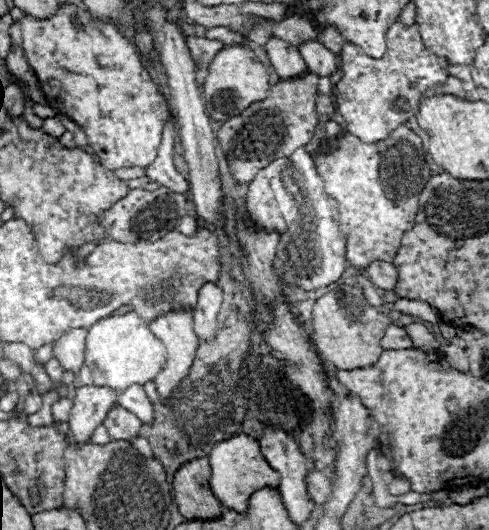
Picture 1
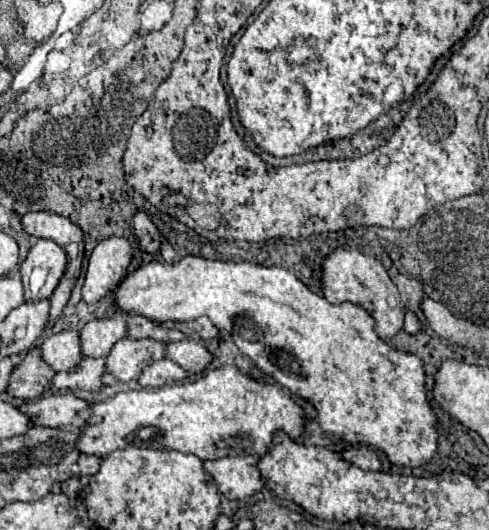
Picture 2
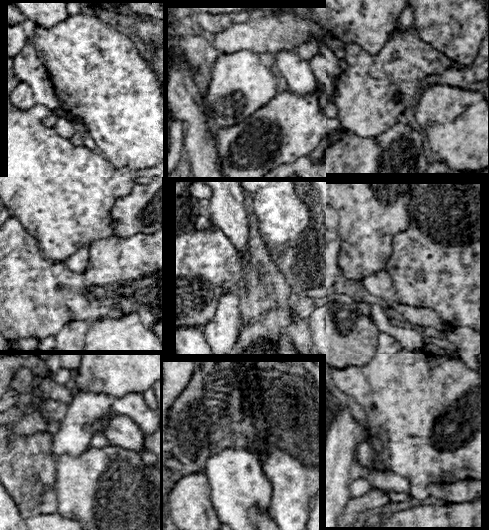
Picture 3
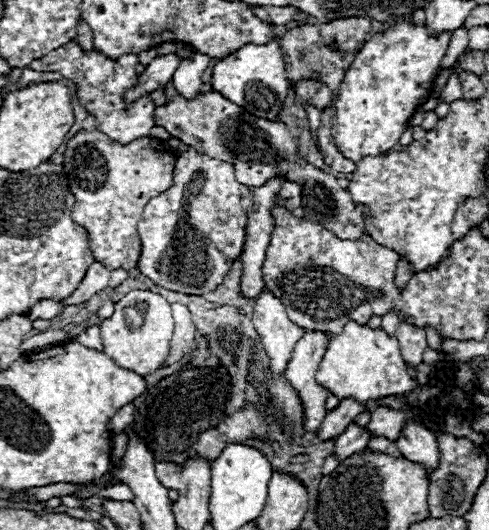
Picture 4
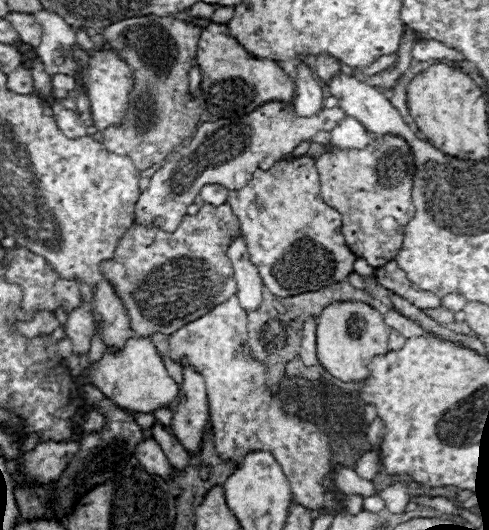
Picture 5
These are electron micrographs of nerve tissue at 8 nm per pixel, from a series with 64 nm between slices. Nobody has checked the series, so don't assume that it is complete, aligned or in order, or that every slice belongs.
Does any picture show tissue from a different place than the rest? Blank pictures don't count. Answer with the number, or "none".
2

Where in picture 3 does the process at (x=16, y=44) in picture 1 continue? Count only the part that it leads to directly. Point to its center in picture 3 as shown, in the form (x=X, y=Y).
(x=27, y=68)

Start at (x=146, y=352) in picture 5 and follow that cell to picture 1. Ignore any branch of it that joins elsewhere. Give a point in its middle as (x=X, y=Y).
(x=121, y=352)

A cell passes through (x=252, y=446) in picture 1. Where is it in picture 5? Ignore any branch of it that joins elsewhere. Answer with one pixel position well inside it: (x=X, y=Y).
(x=258, y=494)

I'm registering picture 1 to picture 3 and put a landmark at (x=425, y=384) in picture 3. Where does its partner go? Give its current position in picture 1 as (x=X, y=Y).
(x=434, y=388)

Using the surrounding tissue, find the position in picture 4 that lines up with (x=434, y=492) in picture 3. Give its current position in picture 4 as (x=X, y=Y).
(x=45, y=496)

